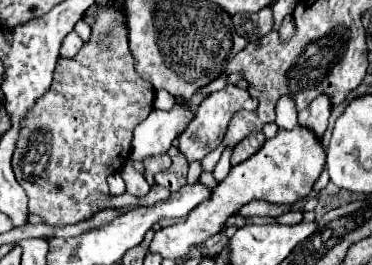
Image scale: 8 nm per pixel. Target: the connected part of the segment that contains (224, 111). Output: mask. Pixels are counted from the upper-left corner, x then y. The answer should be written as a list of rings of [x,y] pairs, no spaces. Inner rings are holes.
[[[226,85],[222,91],[208,95],[208,97],[200,103],[194,121],[186,127],[186,131],[182,133],[182,137],[178,137],[178,143],[180,143],[178,149],[180,149],[180,153],[186,157],[188,163],[192,163],[192,161],[202,161],[210,151],[214,151],[214,149],[222,143],[224,133],[226,133],[226,127],[228,127],[232,115],[234,115],[238,109],[252,109],[252,111],[254,111],[256,107],[258,107],[258,101],[252,99],[246,89],[240,89],[240,87],[236,87],[236,85]]]

